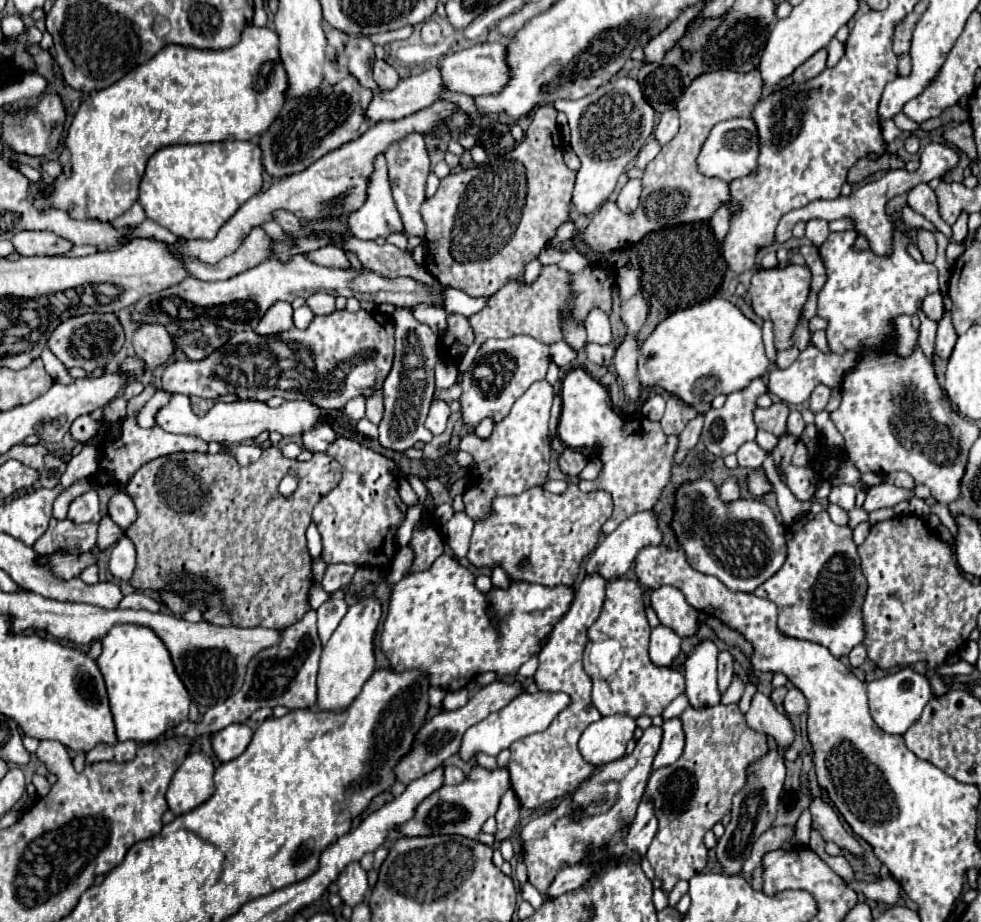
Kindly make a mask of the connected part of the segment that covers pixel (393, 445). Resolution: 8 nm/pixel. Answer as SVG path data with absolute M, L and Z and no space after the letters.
M396 308L392 314L394 322L394 362L392 370L384 380L384 418L378 426L380 444L384 448L404 452L412 448L412 440L422 440L428 444L434 436L424 428L428 408L434 394L434 366L438 358L438 334L428 326L418 322L408 308Z

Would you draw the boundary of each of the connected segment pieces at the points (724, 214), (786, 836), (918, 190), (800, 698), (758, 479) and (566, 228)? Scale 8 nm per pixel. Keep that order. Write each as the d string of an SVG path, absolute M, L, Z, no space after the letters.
M722 204L722 206L718 206L718 210L714 212L714 216L710 218L710 226L712 226L712 230L714 230L714 234L716 234L716 238L722 242L722 238L726 236L726 230L728 230L728 216L730 216L730 212L726 210L726 206Z
M772 826L770 830L766 830L756 842L754 842L754 848L752 848L752 854L750 858L744 862L742 866L742 876L746 882L752 880L752 872L760 866L760 860L762 860L762 854L766 854L768 850L774 850L774 848L780 848L784 842L788 842L792 836L794 836L796 828L792 826Z
M918 184L908 192L908 204L914 212L926 216L948 240L952 240L952 228L938 218L938 200L934 190L928 184Z
M790 686L788 694L786 694L786 698L784 698L784 710L786 710L786 714L788 714L788 716L794 716L794 714L800 716L806 708L808 708L808 704L806 704L804 694L802 694L798 688Z
M760 468L754 476L750 476L750 480L748 480L748 488L750 488L750 492L752 492L754 496L762 496L762 494L770 492L770 484L768 484L768 480L766 480L762 468Z
M568 220L568 222L564 222L560 228L558 228L558 232L556 232L556 236L550 240L550 246L558 246L558 244L566 244L568 240L572 240L572 236L576 234L578 230L576 230L576 224L572 222L572 220Z

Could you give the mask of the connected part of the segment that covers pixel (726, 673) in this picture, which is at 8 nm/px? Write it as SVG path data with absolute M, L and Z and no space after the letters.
M722 650L718 656L718 688L720 688L720 692L724 692L728 688L732 674L734 674L732 654L728 650Z

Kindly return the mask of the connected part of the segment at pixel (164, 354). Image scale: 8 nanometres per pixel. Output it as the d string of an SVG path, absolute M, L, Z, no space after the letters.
M140 326L134 334L134 350L148 368L156 370L174 356L174 342L164 326Z

